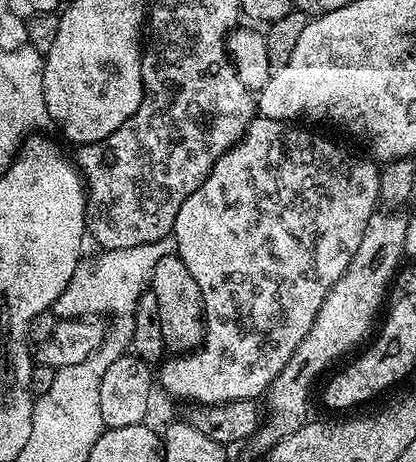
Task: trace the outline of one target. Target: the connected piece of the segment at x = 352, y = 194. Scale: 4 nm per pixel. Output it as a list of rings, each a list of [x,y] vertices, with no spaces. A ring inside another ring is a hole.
[[[259,116],[253,118],[252,123],[248,125],[248,131],[217,160],[204,183],[186,198],[182,208],[178,210],[174,231],[176,254],[182,260],[182,264],[190,268],[190,276],[198,280],[198,288],[202,292],[204,340],[195,350],[172,356],[169,362],[161,364],[160,370],[158,366],[158,386],[159,389],[161,386],[166,393],[188,402],[184,404],[218,406],[226,402],[236,402],[239,398],[256,400],[259,399],[259,394],[260,397],[267,395],[268,387],[282,372],[283,366],[293,356],[298,344],[302,344],[303,338],[310,332],[327,294],[348,271],[354,252],[358,252],[358,244],[362,244],[366,224],[378,209],[378,203],[381,201],[379,192],[381,167],[375,161],[367,157],[359,158],[358,155],[351,154],[346,147],[339,146],[338,143],[331,142],[320,134],[311,134],[300,126],[303,125],[293,124],[291,121],[279,122],[273,118]]]

